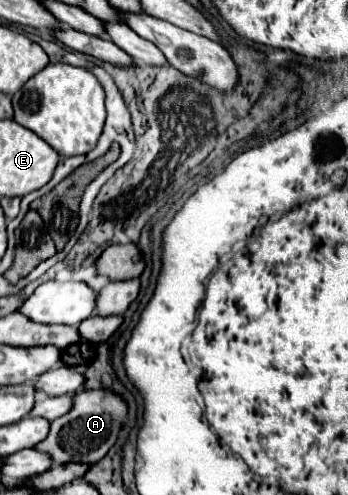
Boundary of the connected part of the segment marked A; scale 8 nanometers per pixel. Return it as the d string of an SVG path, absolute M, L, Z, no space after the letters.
M96 389L96 391L82 391L76 395L72 409L58 417L56 421L50 423L50 433L44 441L40 441L34 449L48 453L52 463L56 465L66 465L66 463L86 463L86 465L94 465L98 463L108 449L116 443L118 431L126 419L126 403L106 391L106 389Z

